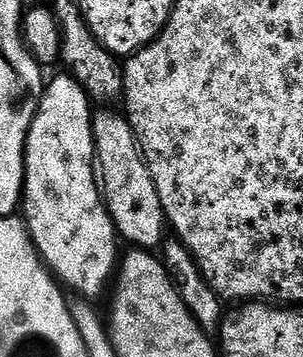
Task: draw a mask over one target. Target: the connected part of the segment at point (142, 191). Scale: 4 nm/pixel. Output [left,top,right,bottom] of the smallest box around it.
[93,109,167,249]

